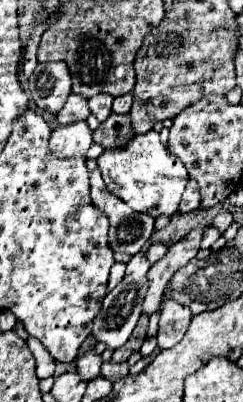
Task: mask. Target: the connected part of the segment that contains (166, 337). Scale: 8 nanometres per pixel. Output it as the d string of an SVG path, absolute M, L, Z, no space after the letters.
M168 300L160 312L160 328L158 328L158 336L156 336L158 346L160 348L176 346L188 330L190 318L192 318L192 312L188 306Z

